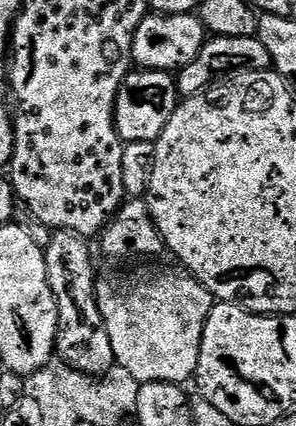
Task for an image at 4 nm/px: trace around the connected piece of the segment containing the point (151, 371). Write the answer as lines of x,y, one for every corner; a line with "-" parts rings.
170,274
163,282
138,282
135,286
125,286
118,278
98,278
98,303
104,324
108,328
108,336
112,339
114,361
121,369
132,372
132,376
140,384
186,384
189,378
191,381
197,375
204,324
216,299
197,278
182,274

